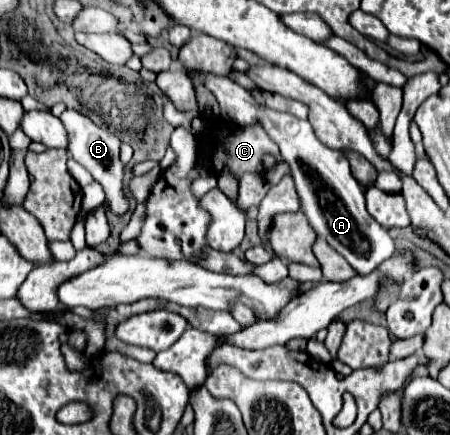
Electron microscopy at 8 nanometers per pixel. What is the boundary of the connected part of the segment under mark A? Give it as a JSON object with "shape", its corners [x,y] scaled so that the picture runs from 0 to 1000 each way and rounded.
{"shape":[[[438,163],[438,172],[424,172],[429,186],[447,186],[460,205],[473,209],[473,218],[487,232],[491,264],[509,274],[513,283],[544,287],[544,283],[580,283],[589,301],[598,301],[598,315],[624,338],[624,352],[633,356],[647,407],[656,416],[656,434],[664,448],[669,485],[687,503],[687,517],[722,549],[753,586],[762,586],[784,618],[793,618],[798,632],[816,632],[833,614],[842,614],[864,586],[873,586],[878,563],[864,540],[864,531],[842,517],[811,480],[811,434],[789,416],[776,389],[776,366],[762,347],[740,347],[722,338],[700,310],[687,287],[687,278],[669,278],[651,269],[647,260],[607,255],[589,241],[567,237],[567,228],[522,186],[491,172],[456,172],[456,163]]]}

